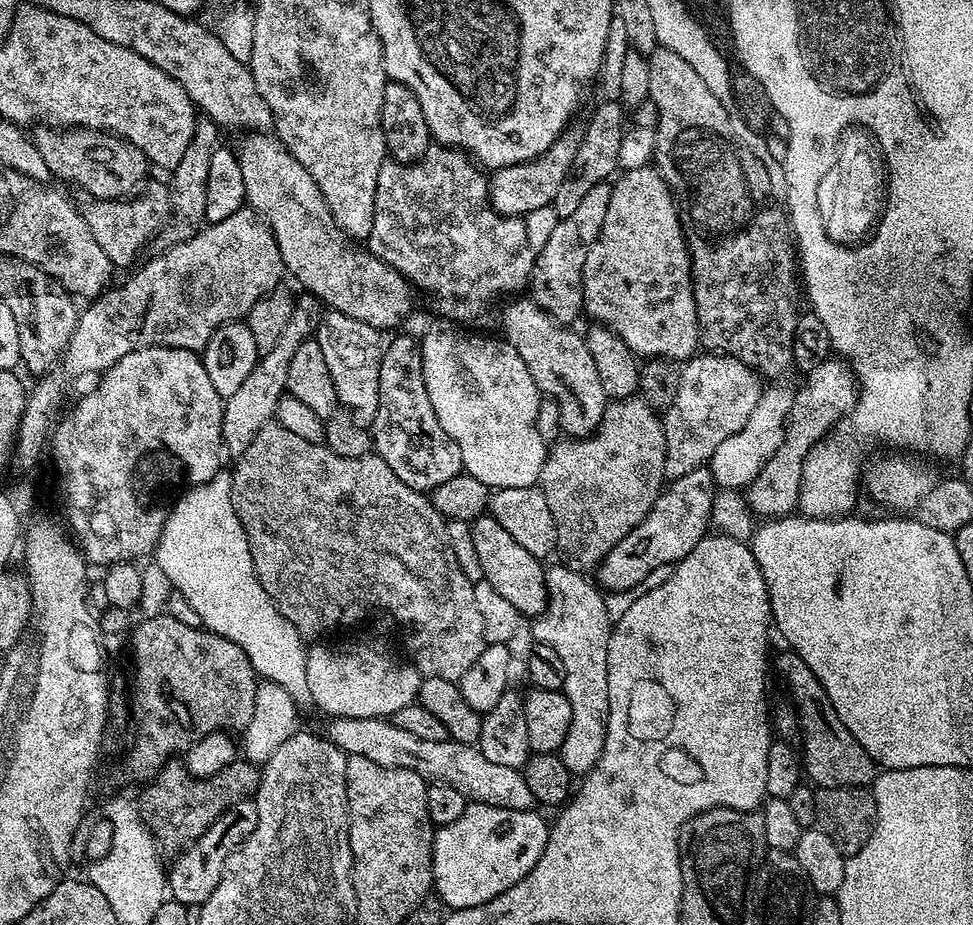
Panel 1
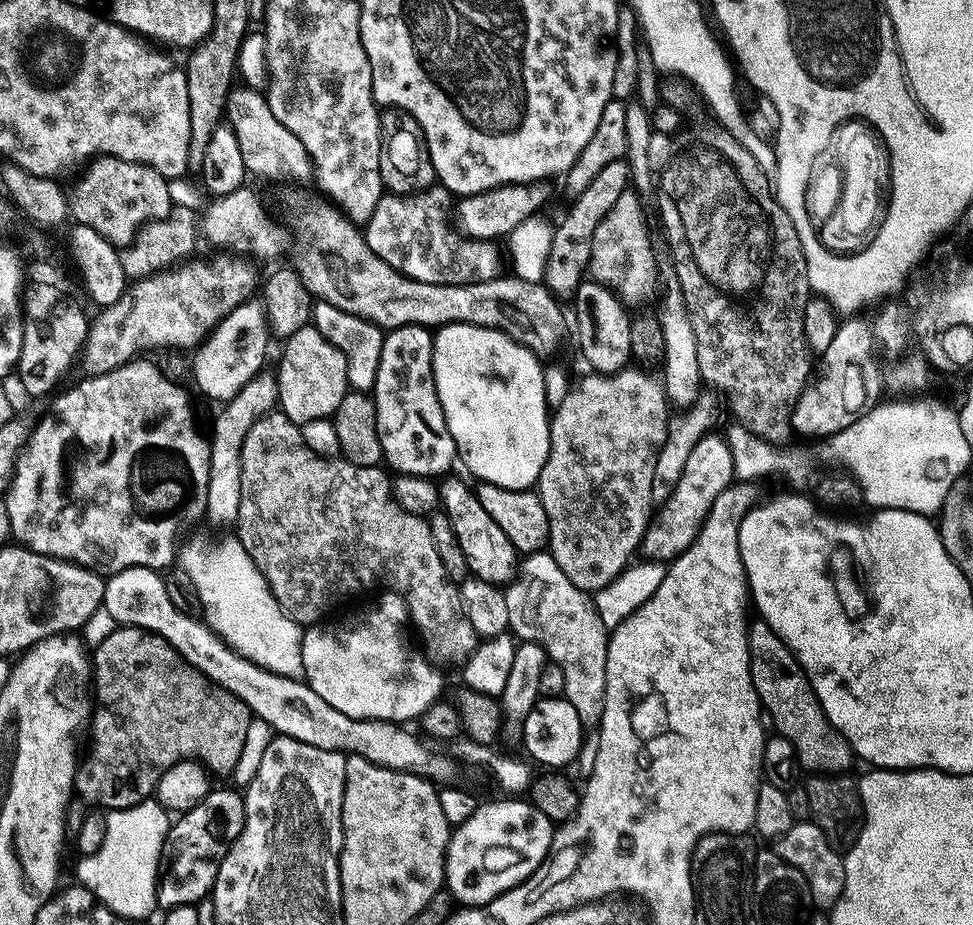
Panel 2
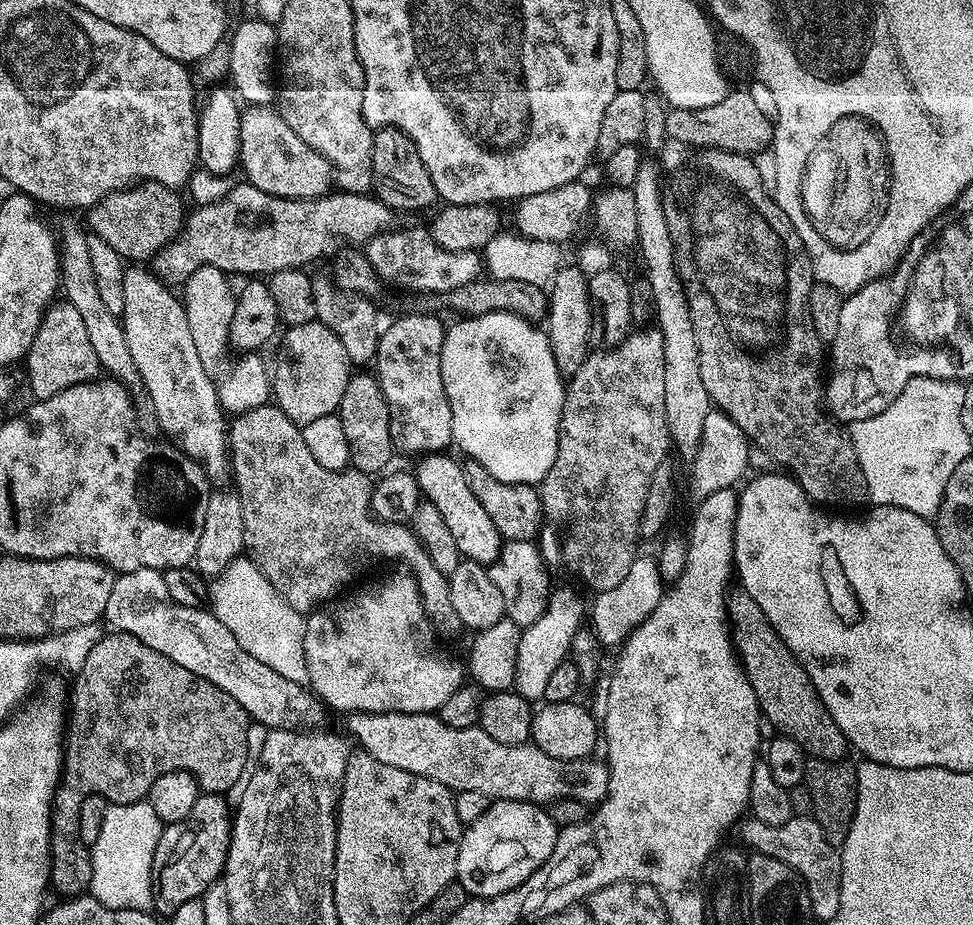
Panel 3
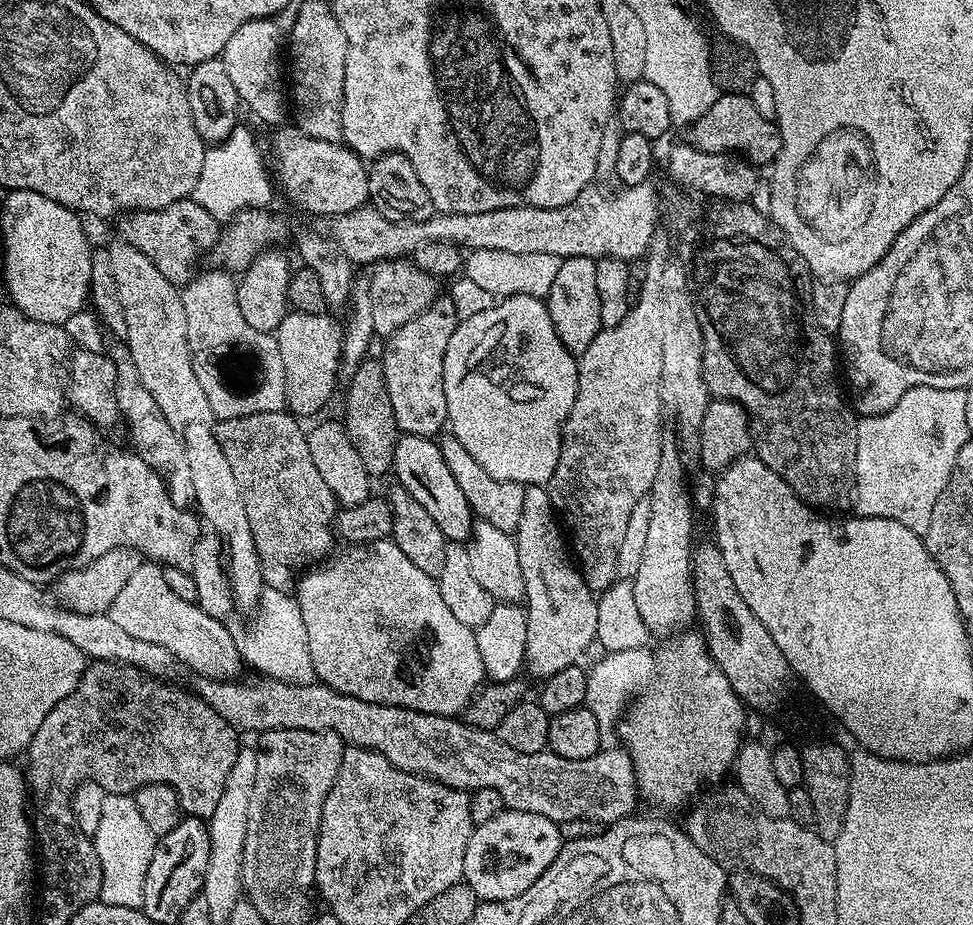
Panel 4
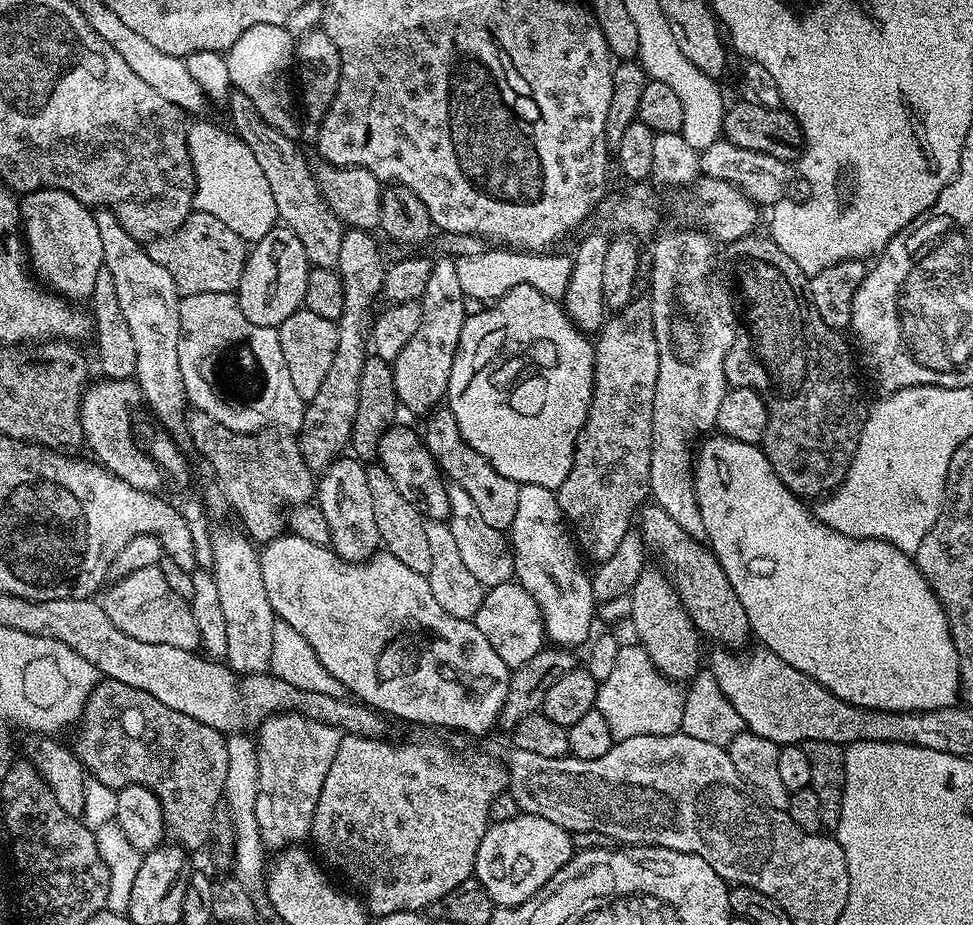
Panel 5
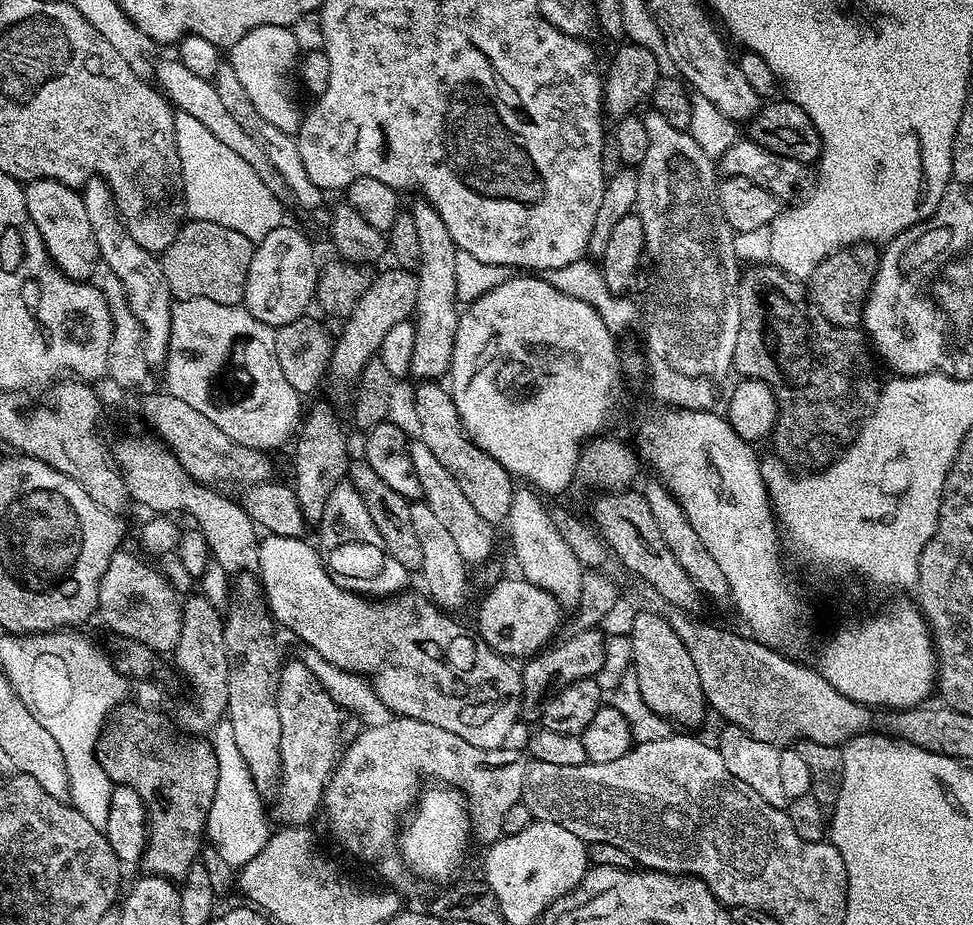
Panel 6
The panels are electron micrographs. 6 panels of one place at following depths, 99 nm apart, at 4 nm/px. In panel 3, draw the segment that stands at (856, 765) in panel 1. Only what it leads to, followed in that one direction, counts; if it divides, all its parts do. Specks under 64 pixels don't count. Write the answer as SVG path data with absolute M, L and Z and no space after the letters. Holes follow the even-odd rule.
M743 590L729 591L726 597L726 619L736 649L740 667L760 704L763 719L776 727L775 731L786 738L794 738L802 746L805 756L814 760L844 760L850 752L848 739L838 730L834 718L826 710L822 698L814 690L804 667L782 642L782 638L770 626L766 614Z

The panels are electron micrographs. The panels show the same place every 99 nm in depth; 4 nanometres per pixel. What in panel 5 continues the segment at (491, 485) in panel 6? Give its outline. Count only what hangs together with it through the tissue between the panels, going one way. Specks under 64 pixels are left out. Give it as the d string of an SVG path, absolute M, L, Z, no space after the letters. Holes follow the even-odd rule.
M440 406L427 417L428 425L422 428L422 439L428 453L436 462L436 467L451 483L457 484L474 502L478 510L478 518L486 522L486 526L494 526L494 530L507 533L514 522L514 514L518 514L518 494L520 485L515 480L506 478L506 474L498 474L492 463L474 446L464 441L462 430L454 418L451 407Z

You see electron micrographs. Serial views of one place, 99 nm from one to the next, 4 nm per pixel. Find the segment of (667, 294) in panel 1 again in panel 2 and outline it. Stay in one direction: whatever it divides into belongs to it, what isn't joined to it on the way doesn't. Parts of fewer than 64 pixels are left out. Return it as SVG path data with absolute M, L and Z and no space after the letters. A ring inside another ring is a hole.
M629 190L610 206L606 218L598 222L592 239L592 257L588 263L591 279L606 286L626 306L648 304L656 296L656 283L660 268L656 265L656 248L652 245L652 232L648 229L648 216L644 213L641 193Z

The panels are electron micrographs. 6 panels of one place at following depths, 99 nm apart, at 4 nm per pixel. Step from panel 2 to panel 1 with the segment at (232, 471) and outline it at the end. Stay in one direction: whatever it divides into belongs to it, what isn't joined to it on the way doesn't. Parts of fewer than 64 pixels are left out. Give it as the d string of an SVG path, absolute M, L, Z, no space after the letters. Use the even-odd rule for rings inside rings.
M304 294L297 299L296 308L292 312L290 322L286 322L286 330L278 337L274 350L263 353L257 359L254 370L243 380L242 386L234 390L224 400L224 413L222 414L223 451L235 458L243 454L246 446L254 440L254 434L263 424L269 423L276 415L276 406L281 397L286 394L287 375L290 369L290 360L298 346L310 339L320 323L322 304L315 296Z

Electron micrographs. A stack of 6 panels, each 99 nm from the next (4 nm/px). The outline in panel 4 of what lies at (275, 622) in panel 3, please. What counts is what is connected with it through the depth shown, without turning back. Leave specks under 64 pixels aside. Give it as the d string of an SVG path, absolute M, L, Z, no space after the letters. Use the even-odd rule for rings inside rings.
M265 587L260 593L260 602L256 605L252 618L252 625L244 640L242 636L243 663L247 667L249 664L250 667L257 668L261 677L270 680L281 680L287 684L317 683L306 638L306 622L302 622L300 607L296 605L295 599L287 591Z

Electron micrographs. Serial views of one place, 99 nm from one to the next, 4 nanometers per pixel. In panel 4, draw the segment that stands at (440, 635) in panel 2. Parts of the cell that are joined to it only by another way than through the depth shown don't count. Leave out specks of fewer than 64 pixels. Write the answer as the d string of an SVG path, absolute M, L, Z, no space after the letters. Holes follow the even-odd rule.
M283 410L246 414L244 417L220 420L215 425L216 441L222 454L226 454L226 462L230 462L234 482L238 482L238 494L242 494L242 506L246 506L246 522L250 522L250 534L254 534L254 546L265 585L281 590L287 589L288 583L293 583L292 567L295 564L304 564L307 560L319 561L333 551L334 521L338 515L336 496L330 486L322 482L318 466L314 466L310 458L305 429L300 429L300 424L296 416Z

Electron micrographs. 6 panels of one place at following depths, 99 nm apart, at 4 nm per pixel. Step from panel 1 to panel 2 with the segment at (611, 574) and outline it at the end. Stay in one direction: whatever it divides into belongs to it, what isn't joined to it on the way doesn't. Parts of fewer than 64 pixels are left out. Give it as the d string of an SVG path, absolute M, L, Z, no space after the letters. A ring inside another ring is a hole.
M715 434L702 437L694 450L690 450L690 458L686 458L686 466L682 466L678 482L672 485L670 495L655 509L648 529L644 531L643 559L671 562L681 556L698 538L704 520L714 506L714 498L718 498L718 494L722 494L733 480L734 458L730 458L727 439Z

